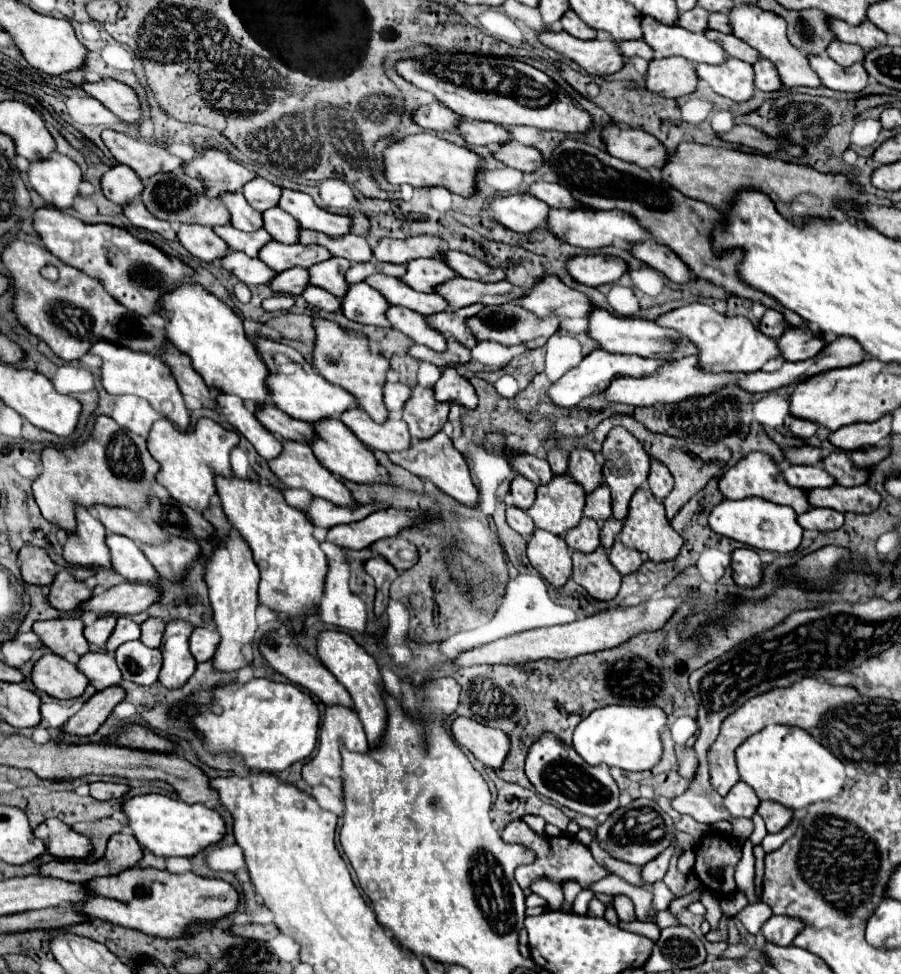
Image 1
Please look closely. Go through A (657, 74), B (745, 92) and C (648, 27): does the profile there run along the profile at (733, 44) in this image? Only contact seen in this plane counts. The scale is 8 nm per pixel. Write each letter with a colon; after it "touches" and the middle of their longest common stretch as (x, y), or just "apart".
A: apart
B: touches (740, 59)
C: touches (716, 43)

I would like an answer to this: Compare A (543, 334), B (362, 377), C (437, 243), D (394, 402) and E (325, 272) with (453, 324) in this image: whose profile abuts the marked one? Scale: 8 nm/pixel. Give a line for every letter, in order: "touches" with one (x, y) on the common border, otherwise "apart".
A: touches (469, 327)
B: apart
C: apart
D: apart
E: apart

